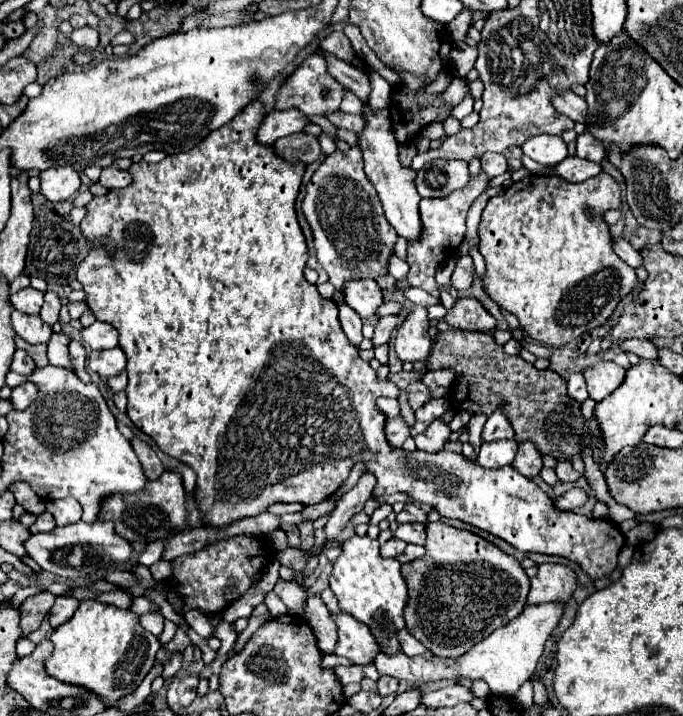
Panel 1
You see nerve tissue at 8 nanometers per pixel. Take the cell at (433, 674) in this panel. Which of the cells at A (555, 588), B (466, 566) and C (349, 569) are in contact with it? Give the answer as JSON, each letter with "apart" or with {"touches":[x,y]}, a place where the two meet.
{"A":{"touches":[545,602]},"B":{"touches":[482,638]},"C":{"touches":[389,654]}}

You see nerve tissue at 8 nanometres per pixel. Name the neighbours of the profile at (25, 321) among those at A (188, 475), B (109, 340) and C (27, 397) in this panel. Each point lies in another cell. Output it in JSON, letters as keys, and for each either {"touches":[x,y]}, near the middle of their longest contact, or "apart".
{"A":"apart","B":"apart","C":"apart"}

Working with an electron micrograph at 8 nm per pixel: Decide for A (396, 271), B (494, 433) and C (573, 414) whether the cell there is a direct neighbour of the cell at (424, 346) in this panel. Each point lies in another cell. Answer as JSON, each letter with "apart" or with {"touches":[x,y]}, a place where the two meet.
{"A":"apart","B":"apart","C":{"touches":[430,350]}}

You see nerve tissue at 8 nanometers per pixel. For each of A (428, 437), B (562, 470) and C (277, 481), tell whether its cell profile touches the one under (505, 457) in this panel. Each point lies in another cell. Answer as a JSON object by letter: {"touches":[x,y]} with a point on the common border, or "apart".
{"A":"apart","B":"apart","C":{"touches":[491,468]}}

